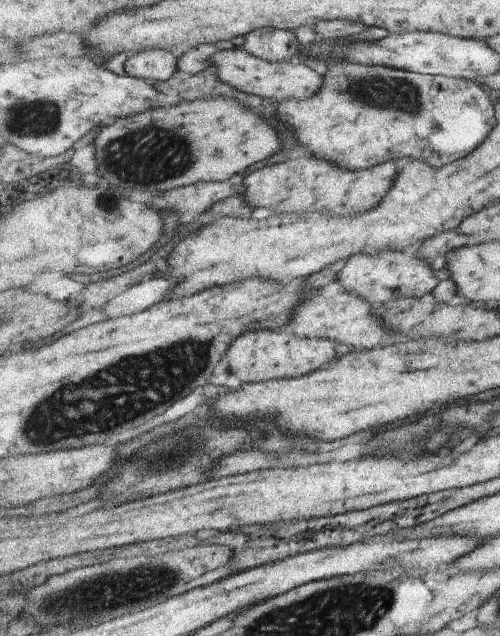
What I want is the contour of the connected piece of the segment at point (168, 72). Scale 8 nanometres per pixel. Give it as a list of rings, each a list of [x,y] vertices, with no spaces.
[[[146,49],[130,55],[125,62],[126,74],[146,82],[168,82],[179,70],[181,51]]]

